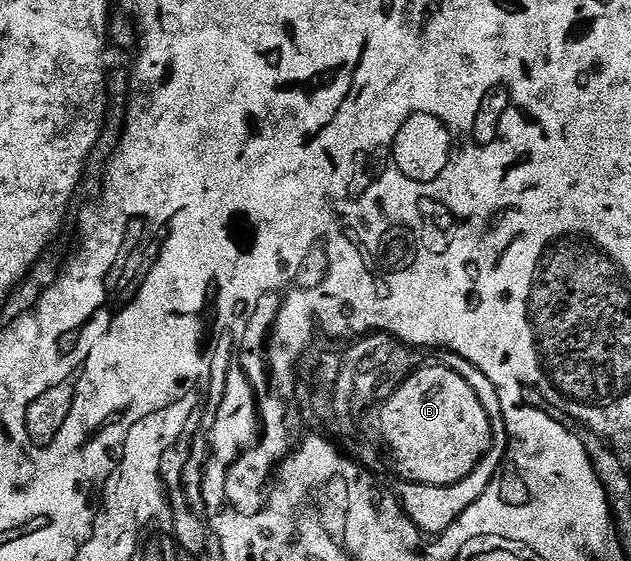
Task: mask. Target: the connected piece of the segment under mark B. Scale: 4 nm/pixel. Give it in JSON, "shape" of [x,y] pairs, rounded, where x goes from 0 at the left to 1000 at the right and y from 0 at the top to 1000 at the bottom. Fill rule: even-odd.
{"shape":[[[686,647],[655,663],[613,711],[610,775],[616,777],[615,806],[629,813],[648,850],[719,865],[765,818],[775,758],[769,758],[769,736],[737,679],[724,679],[715,660]]]}

